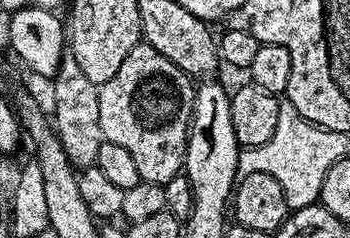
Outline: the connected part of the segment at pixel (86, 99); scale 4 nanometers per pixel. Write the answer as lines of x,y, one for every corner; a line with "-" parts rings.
68,52
65,53
59,68
56,69
50,85
52,85
50,118
66,156
77,168
93,165
98,156
98,148
105,141
98,116
100,92
97,83
91,82
82,73
82,67
78,65
78,60
74,60
72,53

